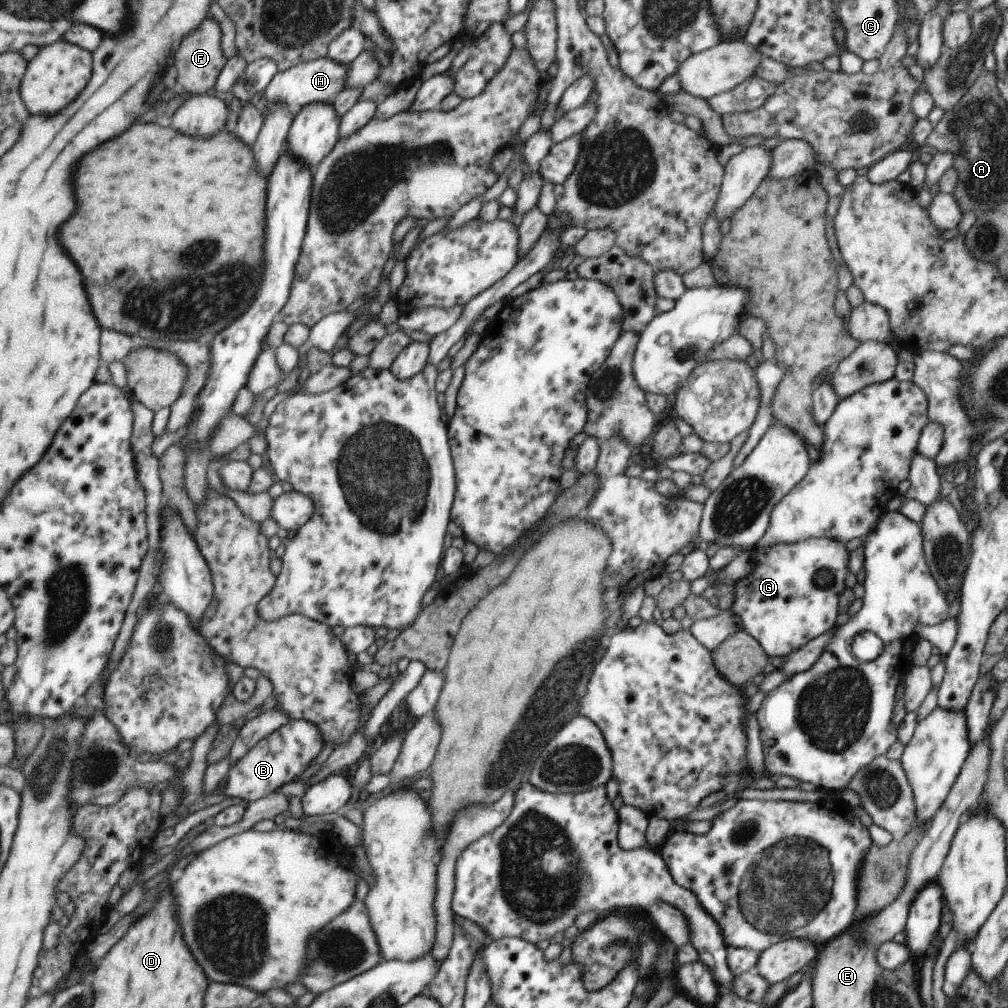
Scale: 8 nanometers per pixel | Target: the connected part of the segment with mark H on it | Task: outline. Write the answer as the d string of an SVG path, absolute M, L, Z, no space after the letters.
M325 57L315 61L299 64L280 74L272 81L265 94L270 104L288 104L296 111L312 102L335 101L339 94L348 88L352 66L338 62L334 58Z

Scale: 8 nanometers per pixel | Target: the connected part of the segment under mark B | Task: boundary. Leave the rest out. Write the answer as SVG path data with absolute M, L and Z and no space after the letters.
M293 719L272 736L262 740L236 766L231 765L224 781L225 796L254 802L276 793L278 788L295 782L298 776L305 774L306 769L320 756L326 744L327 738L316 723L306 719Z

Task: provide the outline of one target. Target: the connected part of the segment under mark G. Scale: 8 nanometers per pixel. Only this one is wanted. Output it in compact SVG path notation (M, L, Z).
M808 538L794 544L774 544L752 552L752 559L752 572L732 586L732 611L741 617L741 628L758 640L768 657L792 654L834 626L838 594L844 590L844 578L848 574L848 552L838 538Z

